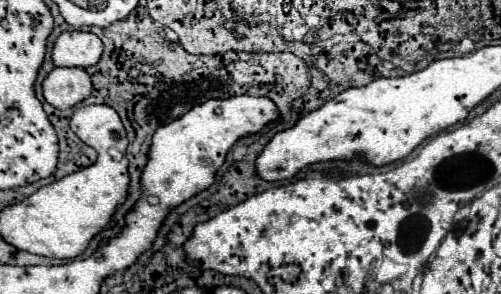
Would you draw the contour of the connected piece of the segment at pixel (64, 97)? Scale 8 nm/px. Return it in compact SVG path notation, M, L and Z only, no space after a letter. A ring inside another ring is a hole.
M55 67L41 83L43 97L55 109L69 109L91 95L91 79L81 67Z

